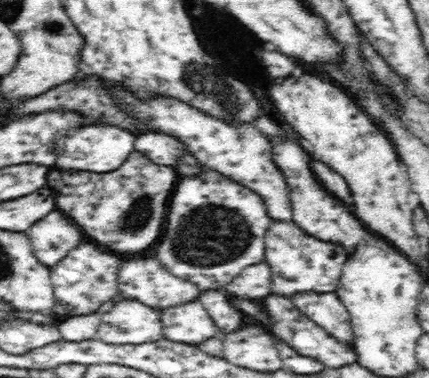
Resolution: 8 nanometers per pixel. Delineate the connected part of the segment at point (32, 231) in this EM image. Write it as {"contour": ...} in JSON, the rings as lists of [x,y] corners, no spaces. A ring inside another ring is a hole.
{"contour":[[[57,211],[33,223],[26,234],[35,257],[49,268],[55,267],[63,257],[67,257],[67,253],[83,239],[81,231]]]}

